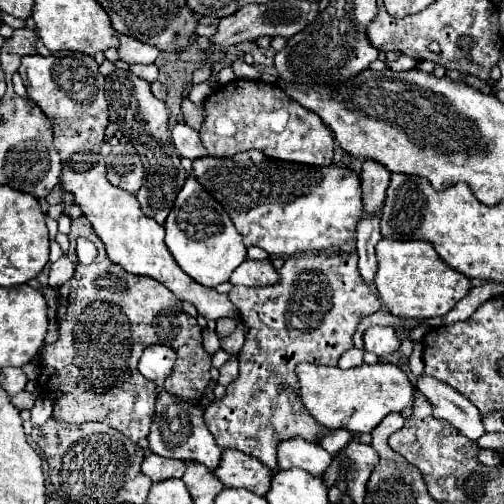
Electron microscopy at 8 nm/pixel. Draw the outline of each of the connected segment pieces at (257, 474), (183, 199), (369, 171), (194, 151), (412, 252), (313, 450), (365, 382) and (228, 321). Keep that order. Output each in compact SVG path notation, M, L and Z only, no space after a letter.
M224 450L214 476L220 478L226 488L246 488L264 496L268 492L268 482L272 480L272 470L254 456L238 450Z
M188 176L166 218L166 246L178 266L196 282L216 288L230 280L230 274L246 260L246 248L226 210L216 202L196 178Z
M368 158L362 162L360 180L364 186L364 208L370 214L386 198L386 188L390 184L390 172L380 162Z
M176 124L172 128L172 142L178 148L182 158L196 160L196 158L208 156L208 150L202 146L202 140L200 140L198 132L194 128L186 126L186 124Z
M380 240L376 244L376 290L388 312L404 320L426 320L448 314L470 290L470 280L452 270L426 240Z
M302 438L284 440L278 446L278 468L290 470L290 468L304 468L312 476L322 476L328 466L332 464L332 456L314 442L306 442Z
M376 362L376 364L362 364L350 370L342 370L338 366L318 366L318 364L300 364L296 368L296 374L300 378L300 396L306 406L306 410L326 428L348 428L352 434L358 432L372 432L386 414L390 412L402 412L404 408L412 408L414 404L414 392L416 388L408 380L408 376L400 370L400 366L392 362Z
M220 318L220 320L216 320L216 334L220 338L230 336L234 328L236 328L236 320L234 318Z

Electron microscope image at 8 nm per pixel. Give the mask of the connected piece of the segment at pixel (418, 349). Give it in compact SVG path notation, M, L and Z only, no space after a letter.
M414 342L414 352L408 358L412 374L418 378L422 374L422 342Z

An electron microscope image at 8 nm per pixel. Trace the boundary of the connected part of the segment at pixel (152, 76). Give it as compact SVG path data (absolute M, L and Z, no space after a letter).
M132 64L130 70L132 70L136 76L140 76L140 78L144 78L144 80L148 80L148 82L154 82L154 80L158 78L158 68L156 68L156 64Z

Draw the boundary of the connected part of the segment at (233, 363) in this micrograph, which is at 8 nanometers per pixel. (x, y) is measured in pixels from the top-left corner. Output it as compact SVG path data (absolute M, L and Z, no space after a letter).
M230 356L230 360L220 368L220 380L218 380L218 384L228 386L236 378L238 378L238 360L236 360L236 356Z

